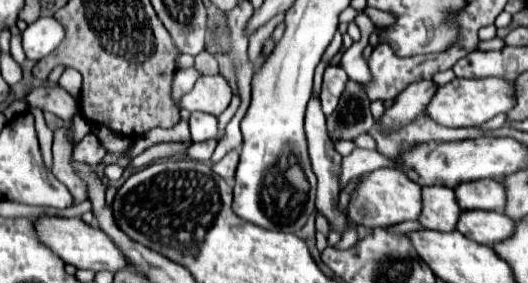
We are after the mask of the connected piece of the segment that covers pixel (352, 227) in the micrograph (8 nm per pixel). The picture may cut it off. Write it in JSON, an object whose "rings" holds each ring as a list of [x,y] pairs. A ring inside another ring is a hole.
{"rings":[[[347,219],[349,229],[345,231],[342,235],[340,242],[335,246],[336,249],[346,250],[353,247],[357,241],[357,226],[354,223],[351,223],[351,220]]]}

